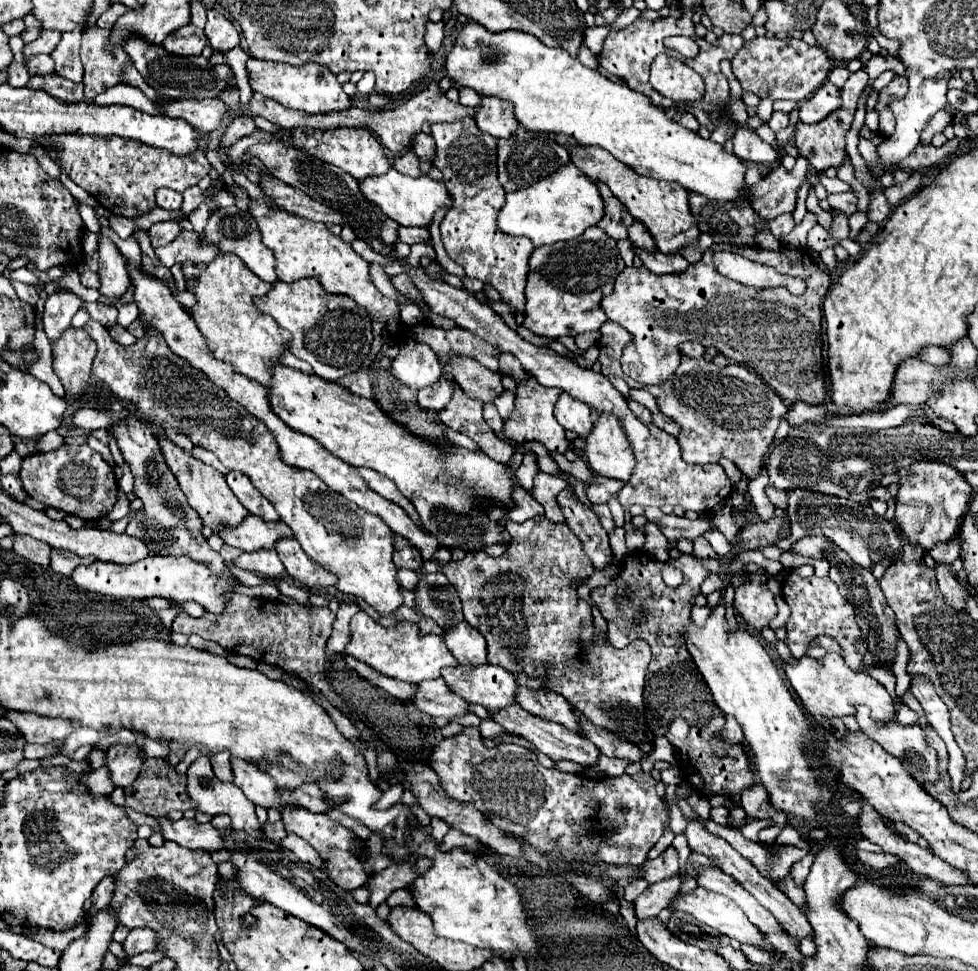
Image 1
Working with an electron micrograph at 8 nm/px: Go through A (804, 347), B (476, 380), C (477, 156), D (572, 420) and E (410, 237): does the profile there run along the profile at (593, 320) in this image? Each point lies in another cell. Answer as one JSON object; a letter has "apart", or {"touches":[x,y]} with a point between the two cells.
{"A":{"touches":[609,293]},"B":"apart","C":{"touches":[526,280]},"D":"apart","E":"apart"}

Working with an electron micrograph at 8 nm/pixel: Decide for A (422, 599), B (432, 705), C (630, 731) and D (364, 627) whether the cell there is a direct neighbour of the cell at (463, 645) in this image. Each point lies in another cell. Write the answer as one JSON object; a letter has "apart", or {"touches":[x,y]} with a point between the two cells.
{"A":{"touches":[455,626]},"B":"apart","C":{"touches":[481,635]},"D":{"touches":[450,652]}}

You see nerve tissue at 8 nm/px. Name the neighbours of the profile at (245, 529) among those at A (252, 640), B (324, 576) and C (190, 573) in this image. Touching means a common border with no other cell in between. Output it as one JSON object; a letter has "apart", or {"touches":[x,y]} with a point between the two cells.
{"A":"apart","B":{"touches":[282,540]},"C":"apart"}

